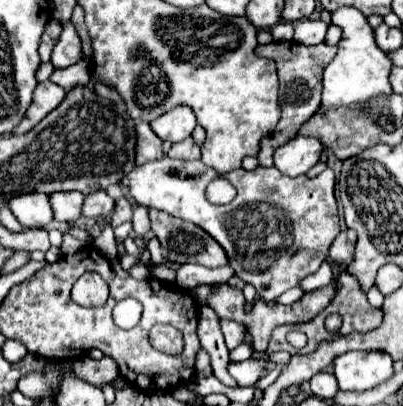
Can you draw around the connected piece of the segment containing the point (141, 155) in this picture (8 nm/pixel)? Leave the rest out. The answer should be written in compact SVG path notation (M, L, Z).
M136 122L136 164L162 158L162 140L152 132L150 124Z

